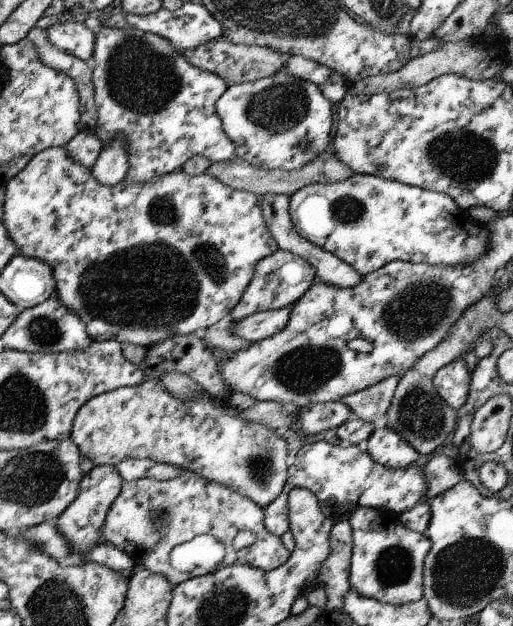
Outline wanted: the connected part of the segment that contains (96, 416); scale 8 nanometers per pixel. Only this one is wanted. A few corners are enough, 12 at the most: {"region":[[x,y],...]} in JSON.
{"region":[[205,390],[105,392],[70,440],[95,466],[171,464],[264,510],[287,442]]}

